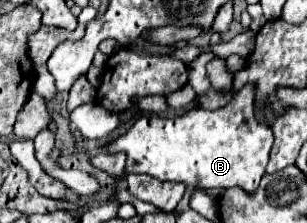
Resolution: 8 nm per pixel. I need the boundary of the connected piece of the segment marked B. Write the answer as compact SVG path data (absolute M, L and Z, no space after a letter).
M252 85L238 89L226 107L208 111L194 107L180 117L142 115L120 137L104 145L102 153L124 153L128 173L146 173L162 181L180 181L192 187L242 187L254 193L266 173L274 143L272 131L254 119Z

